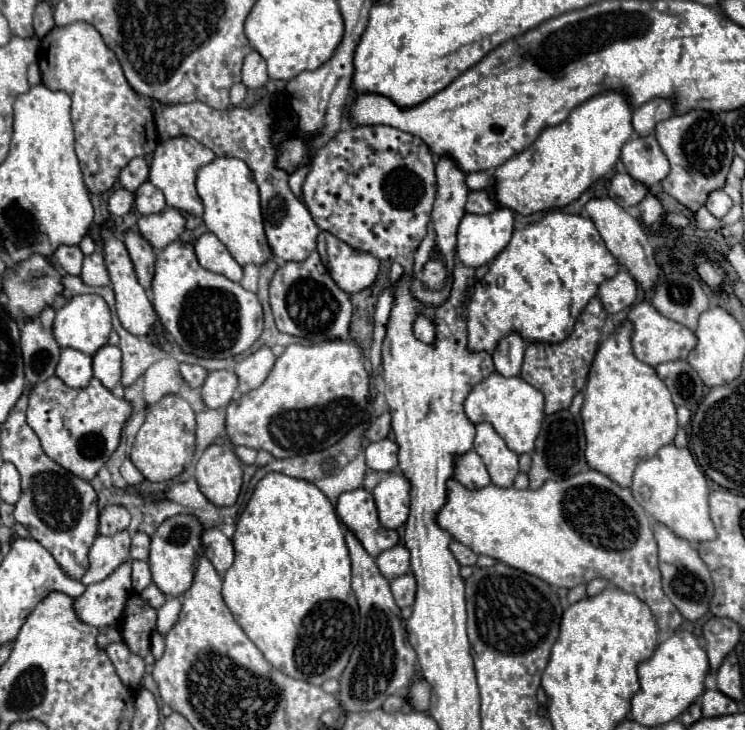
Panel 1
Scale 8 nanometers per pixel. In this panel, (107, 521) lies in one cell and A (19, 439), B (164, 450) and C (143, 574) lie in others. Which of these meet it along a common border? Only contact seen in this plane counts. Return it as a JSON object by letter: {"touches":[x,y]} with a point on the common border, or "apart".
{"A":{"touches":[97,521]},"B":"apart","C":"apart"}

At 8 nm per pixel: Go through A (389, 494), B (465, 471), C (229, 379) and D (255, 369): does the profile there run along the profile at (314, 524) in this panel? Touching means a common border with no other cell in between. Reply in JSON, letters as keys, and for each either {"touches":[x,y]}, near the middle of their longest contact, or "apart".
{"A":"apart","B":"apart","C":"apart","D":"apart"}

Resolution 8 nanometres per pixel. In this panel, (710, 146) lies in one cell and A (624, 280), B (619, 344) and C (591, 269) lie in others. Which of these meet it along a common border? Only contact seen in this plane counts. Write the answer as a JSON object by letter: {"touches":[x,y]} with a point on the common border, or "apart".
{"A":"apart","B":"apart","C":"apart"}

